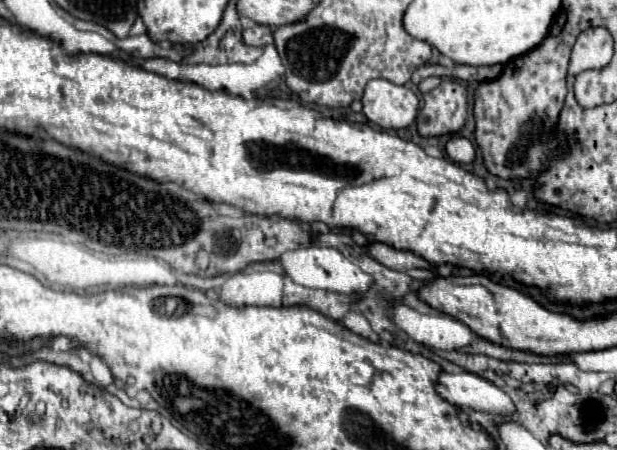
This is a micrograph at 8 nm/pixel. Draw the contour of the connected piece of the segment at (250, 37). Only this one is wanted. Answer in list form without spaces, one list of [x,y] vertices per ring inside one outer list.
[[[255,25],[255,27],[243,31],[243,41],[245,41],[245,45],[265,47],[265,45],[273,43],[273,31],[267,25]]]

